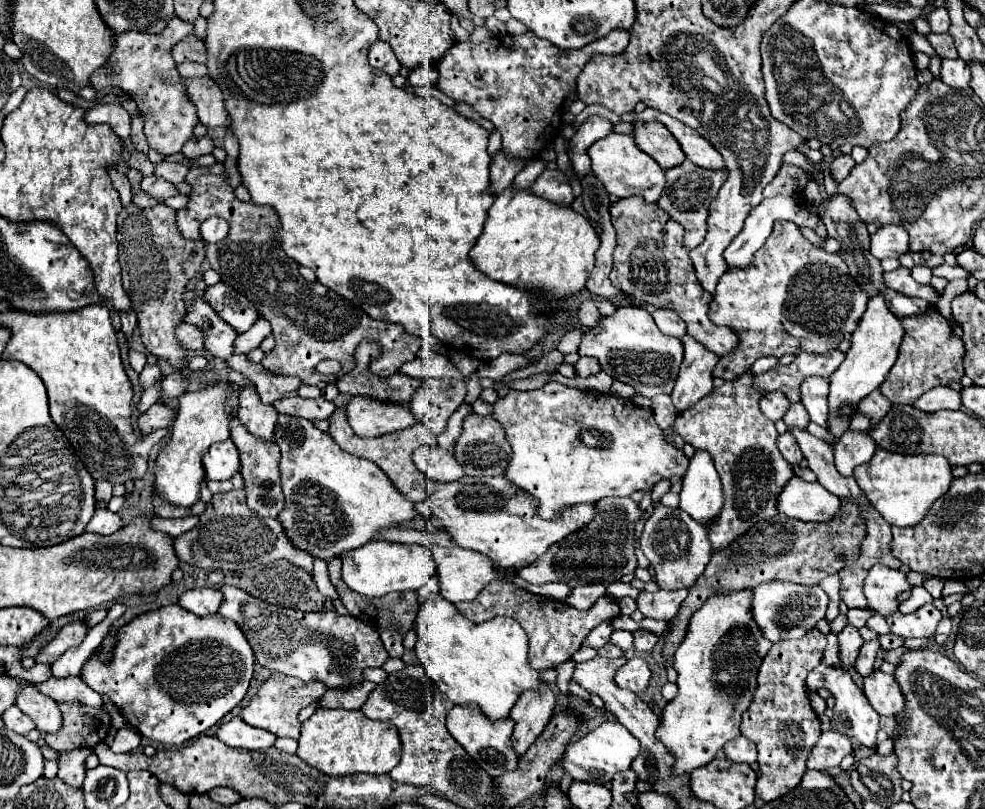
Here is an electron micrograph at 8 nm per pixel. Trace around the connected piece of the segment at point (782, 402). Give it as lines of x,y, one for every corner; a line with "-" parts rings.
767,392
763,396
763,400
759,402
761,412
773,422
781,420
785,416
785,412
789,410
789,406
791,406
791,402
787,402
787,398
783,398
783,394
779,394
779,392

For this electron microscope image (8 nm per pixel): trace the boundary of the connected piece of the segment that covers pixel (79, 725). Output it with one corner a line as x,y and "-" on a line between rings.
59,702
63,710
63,728
57,734
47,734
45,742
49,746
67,746
71,748
93,748
105,740
111,718
103,708
77,706
75,702

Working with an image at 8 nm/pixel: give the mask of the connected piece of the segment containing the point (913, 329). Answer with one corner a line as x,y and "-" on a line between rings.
929,308
921,316
901,318
901,324
905,328
905,338
901,342
897,362
893,364
885,382
879,388
887,400
891,400
893,404
913,404
933,386
949,386
949,382
953,380
961,382
961,378
965,376
963,340
953,334
951,324
935,308

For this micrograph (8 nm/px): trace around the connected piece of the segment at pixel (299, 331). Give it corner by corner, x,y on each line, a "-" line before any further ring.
217,162
213,166
193,166
185,180
193,186
193,192
189,194
189,204
183,210
177,210
177,226
185,238
201,240
199,226
209,216
219,216
229,222
229,234
225,240
221,240
217,244
205,244
207,260
211,262
211,268
221,274
221,282
227,282
237,292
245,294
255,304
259,314
271,322
273,336
275,336
275,348
271,352
267,352
261,362
267,370
271,370
275,374
297,376
303,384
319,384
321,380
329,382
331,376
319,374
317,364
321,360
337,360
341,364
339,376
349,374
355,368
355,350
363,340
373,340
381,346
381,354
369,362
369,370
377,376
391,376
391,374
399,372
399,368
405,362
409,362
417,356
419,348
423,346
423,338
419,338
415,334
407,334
403,330
403,326
399,326
399,324
373,320
359,306
351,304
349,300
345,300
343,296
325,288
323,284
303,280
303,276
299,274
299,264
281,250
279,240
275,238
275,234
279,232
279,216
275,214
275,208
257,206
253,202
241,202
235,196
235,190
231,188
229,178
227,178
227,170
221,162

